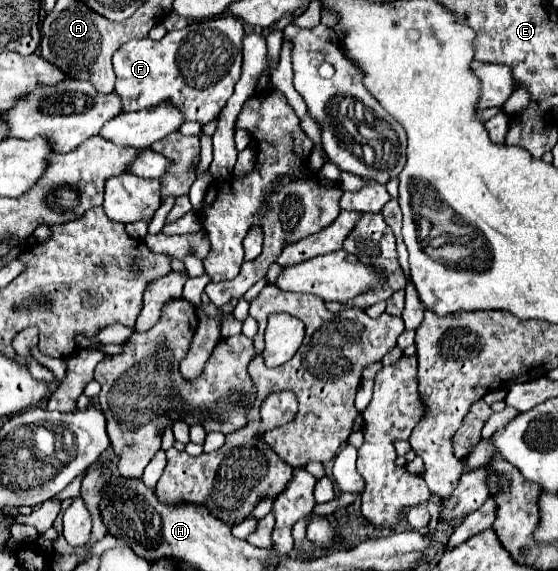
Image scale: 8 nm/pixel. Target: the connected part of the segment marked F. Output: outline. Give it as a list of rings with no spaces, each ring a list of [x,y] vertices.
[[[220,16],[204,22],[192,22],[182,30],[168,32],[162,40],[134,40],[126,42],[122,46],[112,62],[114,62],[114,72],[116,72],[116,92],[120,94],[126,110],[144,110],[150,106],[158,106],[164,100],[174,102],[184,114],[186,120],[198,120],[202,124],[210,122],[220,114],[224,104],[228,102],[230,94],[234,92],[234,86],[240,78],[242,70],[242,38],[244,38],[244,24],[242,20],[234,16]]]

